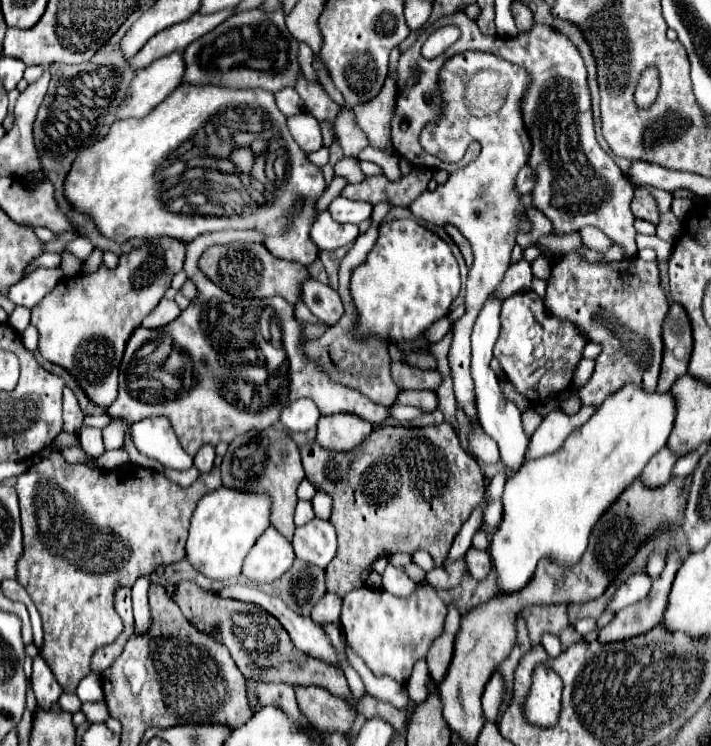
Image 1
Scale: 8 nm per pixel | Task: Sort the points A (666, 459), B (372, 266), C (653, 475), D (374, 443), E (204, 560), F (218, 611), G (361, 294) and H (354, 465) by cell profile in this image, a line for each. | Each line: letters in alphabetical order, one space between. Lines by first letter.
A C
B G
D H
E
F

